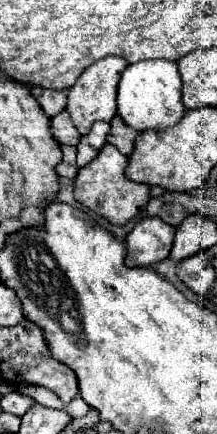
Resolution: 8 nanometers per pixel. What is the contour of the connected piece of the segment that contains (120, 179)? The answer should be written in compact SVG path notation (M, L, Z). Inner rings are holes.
M106 144L100 150L100 154L90 162L90 166L84 166L78 170L78 176L74 182L74 198L86 208L90 208L92 212L110 220L112 224L120 224L120 226L126 224L138 212L142 212L150 200L150 186L132 182L130 178L126 178L124 174L126 166L128 166L128 156L120 154L118 148L114 148L112 144Z

